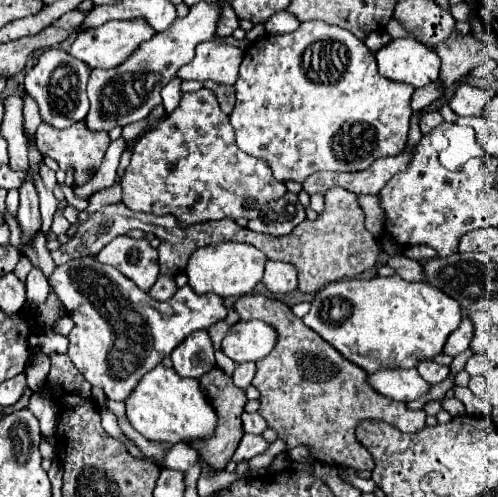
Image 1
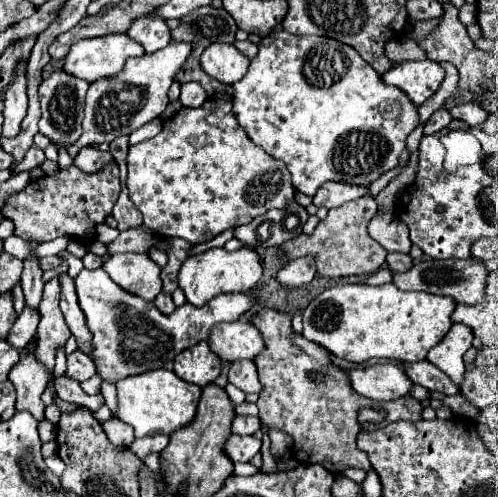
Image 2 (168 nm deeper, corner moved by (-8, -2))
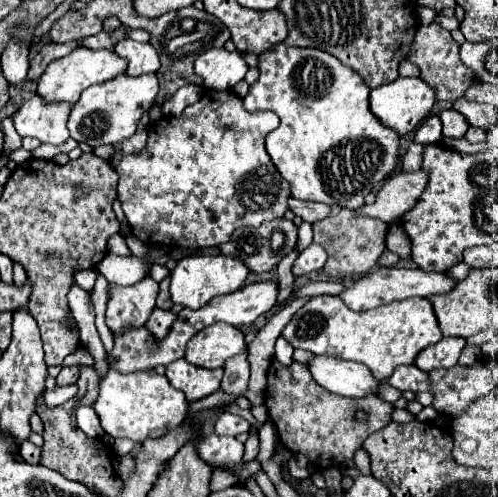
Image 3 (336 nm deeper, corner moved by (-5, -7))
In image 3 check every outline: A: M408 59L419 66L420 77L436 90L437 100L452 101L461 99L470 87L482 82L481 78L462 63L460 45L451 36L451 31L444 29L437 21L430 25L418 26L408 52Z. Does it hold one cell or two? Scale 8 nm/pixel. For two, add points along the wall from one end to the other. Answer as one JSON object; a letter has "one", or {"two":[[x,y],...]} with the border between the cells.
{"A":"one"}

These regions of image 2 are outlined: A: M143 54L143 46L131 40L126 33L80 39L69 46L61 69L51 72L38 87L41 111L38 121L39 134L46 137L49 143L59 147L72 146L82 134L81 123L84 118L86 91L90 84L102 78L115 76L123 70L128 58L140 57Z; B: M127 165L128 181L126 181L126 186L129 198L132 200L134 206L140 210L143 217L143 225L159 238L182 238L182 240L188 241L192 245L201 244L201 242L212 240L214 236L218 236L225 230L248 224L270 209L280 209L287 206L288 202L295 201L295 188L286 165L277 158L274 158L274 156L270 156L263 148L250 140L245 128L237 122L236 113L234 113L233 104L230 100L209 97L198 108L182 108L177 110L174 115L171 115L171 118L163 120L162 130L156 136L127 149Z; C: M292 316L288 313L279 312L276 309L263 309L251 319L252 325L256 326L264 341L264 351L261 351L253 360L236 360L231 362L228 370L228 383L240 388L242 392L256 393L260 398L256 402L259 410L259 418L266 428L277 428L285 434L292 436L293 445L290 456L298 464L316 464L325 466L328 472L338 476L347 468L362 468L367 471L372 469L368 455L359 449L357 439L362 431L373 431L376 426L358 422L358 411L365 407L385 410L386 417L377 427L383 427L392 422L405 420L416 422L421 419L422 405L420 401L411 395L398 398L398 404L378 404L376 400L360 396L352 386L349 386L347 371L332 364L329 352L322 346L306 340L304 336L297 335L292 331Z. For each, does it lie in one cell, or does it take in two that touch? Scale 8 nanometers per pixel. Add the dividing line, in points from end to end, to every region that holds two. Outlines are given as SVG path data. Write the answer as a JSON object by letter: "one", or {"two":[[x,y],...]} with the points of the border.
{"A":{"two":[[61,69],[76,77],[90,83]]},"B":"one","C":{"two":[[253,360],[262,386],[259,394]]}}

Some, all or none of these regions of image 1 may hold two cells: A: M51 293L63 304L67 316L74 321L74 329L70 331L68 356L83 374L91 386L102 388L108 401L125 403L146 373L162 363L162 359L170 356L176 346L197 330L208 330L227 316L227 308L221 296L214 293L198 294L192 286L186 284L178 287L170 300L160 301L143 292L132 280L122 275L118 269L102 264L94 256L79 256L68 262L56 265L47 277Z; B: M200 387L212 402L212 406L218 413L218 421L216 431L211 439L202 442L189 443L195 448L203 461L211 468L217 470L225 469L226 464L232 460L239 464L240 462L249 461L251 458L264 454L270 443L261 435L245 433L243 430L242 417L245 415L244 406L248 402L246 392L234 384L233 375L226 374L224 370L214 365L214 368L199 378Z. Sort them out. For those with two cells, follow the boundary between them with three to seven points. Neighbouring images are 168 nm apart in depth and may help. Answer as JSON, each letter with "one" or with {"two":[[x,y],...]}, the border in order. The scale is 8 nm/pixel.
{"A":"one","B":{"two":[[244,432],[239,444],[231,455],[231,459]]}}

